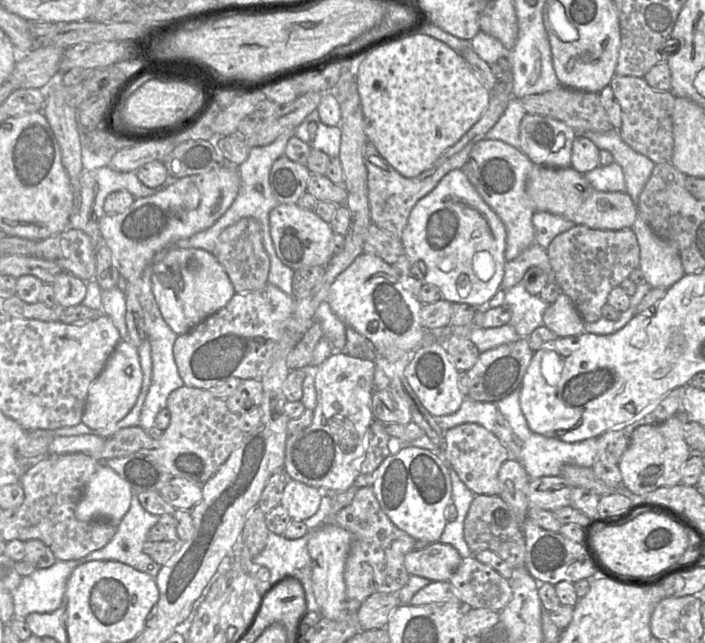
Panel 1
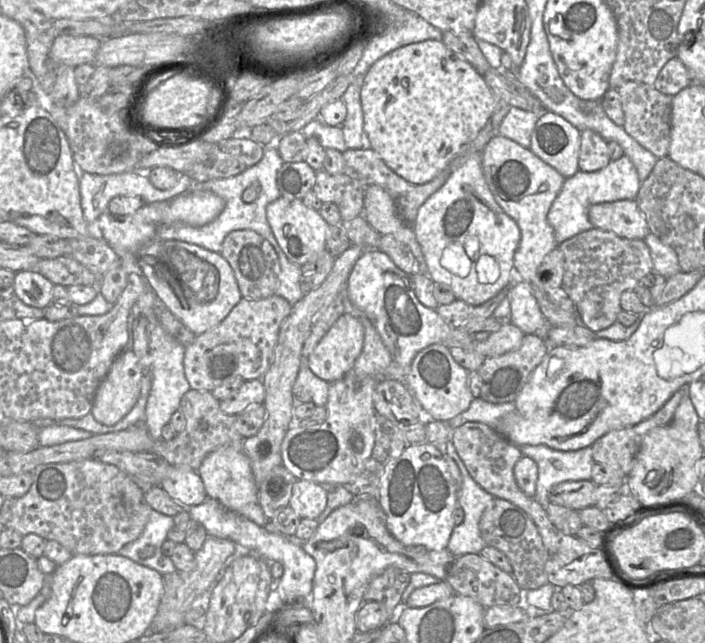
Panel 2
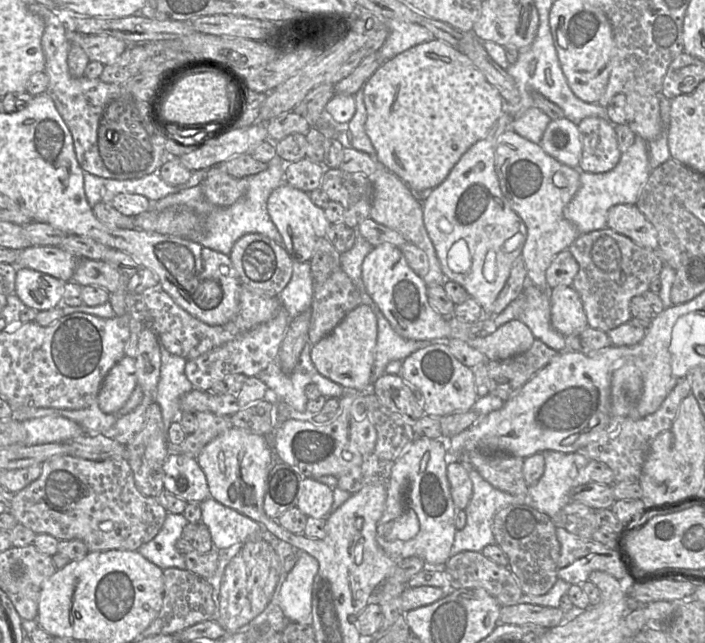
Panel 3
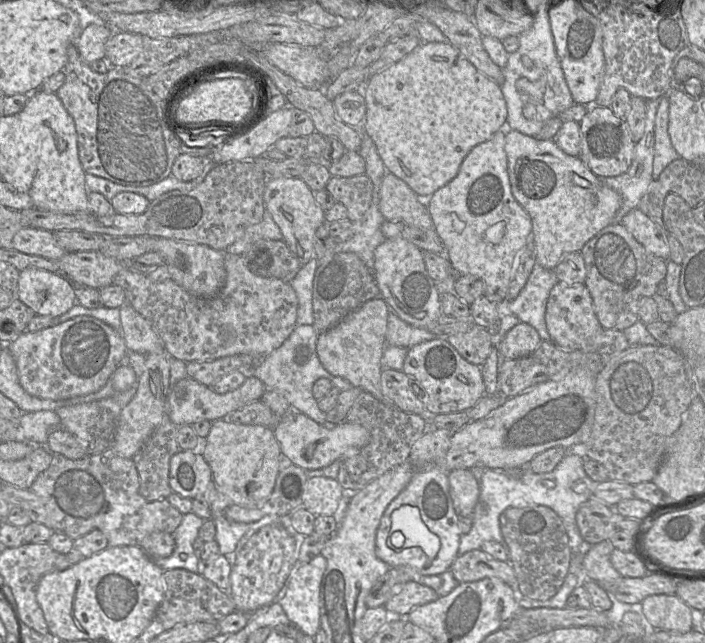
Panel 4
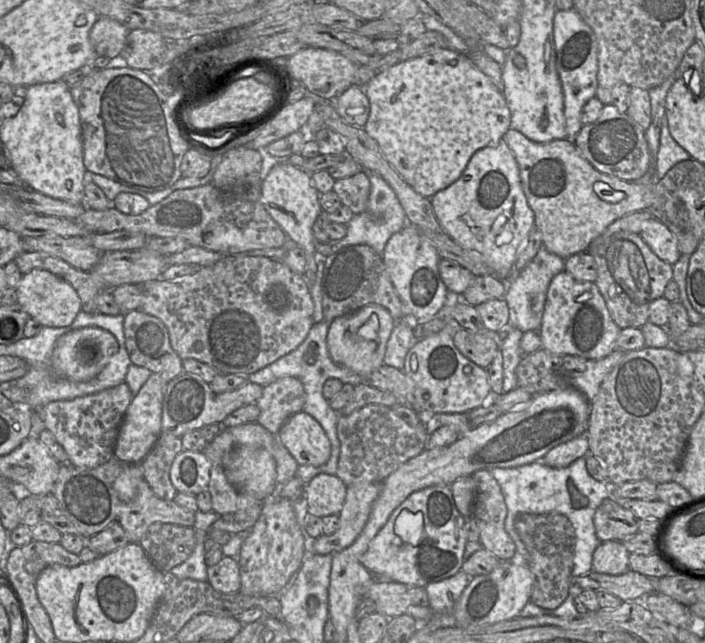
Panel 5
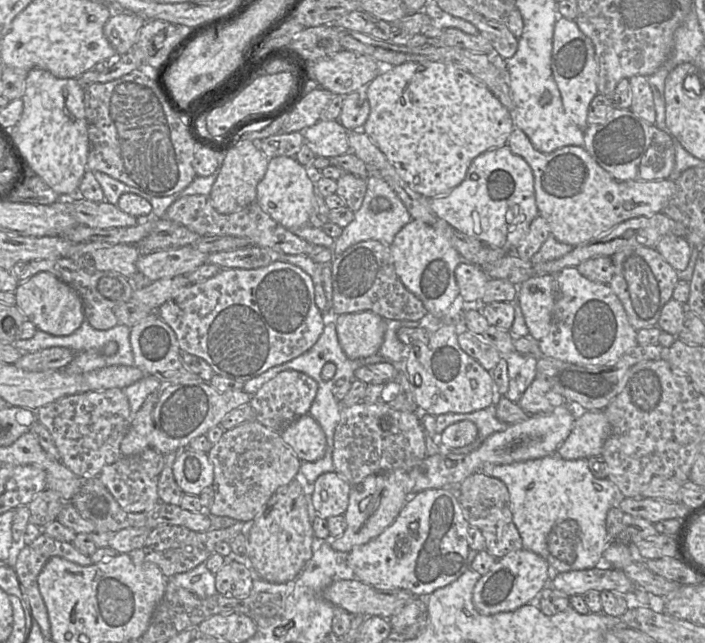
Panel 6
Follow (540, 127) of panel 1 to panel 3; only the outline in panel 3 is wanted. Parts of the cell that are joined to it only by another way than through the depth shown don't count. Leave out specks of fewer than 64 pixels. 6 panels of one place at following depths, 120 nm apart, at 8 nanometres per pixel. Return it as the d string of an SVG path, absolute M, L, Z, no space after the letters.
M566 117L551 120L539 145L560 163L579 170L582 159L581 134L578 125Z

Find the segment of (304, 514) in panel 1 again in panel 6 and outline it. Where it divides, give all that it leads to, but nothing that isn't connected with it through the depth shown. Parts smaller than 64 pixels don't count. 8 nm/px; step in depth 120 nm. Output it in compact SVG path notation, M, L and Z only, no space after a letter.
M335 471L321 474L313 484L311 495L315 515L325 519L344 515L349 504L351 486Z

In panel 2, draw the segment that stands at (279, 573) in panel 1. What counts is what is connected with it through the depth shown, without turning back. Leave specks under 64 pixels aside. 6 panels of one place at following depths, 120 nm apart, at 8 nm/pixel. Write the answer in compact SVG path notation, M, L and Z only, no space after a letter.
M207 498L203 503L192 506L189 509L191 519L198 521L206 529L209 536L233 541L238 548L244 552L256 552L261 556L280 562L283 565L284 573L280 579L276 590L271 590L266 601L266 612L275 613L283 608L290 608L289 604L294 599L303 598L308 605L312 594L313 578L316 570L316 562L304 549L296 544L291 543L286 536L280 533L272 533L254 523L253 521L223 507L218 501Z

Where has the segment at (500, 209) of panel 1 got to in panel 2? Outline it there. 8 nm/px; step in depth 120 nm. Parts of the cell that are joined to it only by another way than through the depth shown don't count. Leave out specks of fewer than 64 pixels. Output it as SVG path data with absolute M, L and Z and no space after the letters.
M495 135L482 151L482 169L487 185L496 202L518 225L521 240L514 255L514 271L519 280L531 283L543 259L558 247L553 227L548 222L548 212L559 195L566 178L536 156L530 148L524 148L513 140Z

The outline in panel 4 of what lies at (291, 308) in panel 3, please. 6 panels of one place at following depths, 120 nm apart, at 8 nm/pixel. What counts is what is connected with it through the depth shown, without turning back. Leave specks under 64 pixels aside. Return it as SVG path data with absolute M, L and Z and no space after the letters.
M313 257L307 264L301 266L296 276L289 282L298 298L298 325L314 323L313 281L318 266L318 260Z

